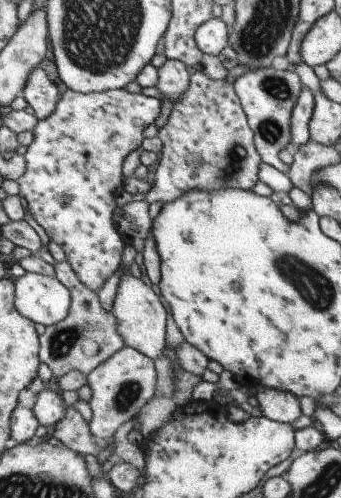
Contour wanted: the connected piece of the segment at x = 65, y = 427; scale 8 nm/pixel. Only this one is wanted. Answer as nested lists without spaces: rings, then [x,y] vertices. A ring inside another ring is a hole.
[[[74,406],[66,407],[64,417],[55,426],[53,437],[75,452],[95,455],[90,436],[89,425],[80,412]]]

